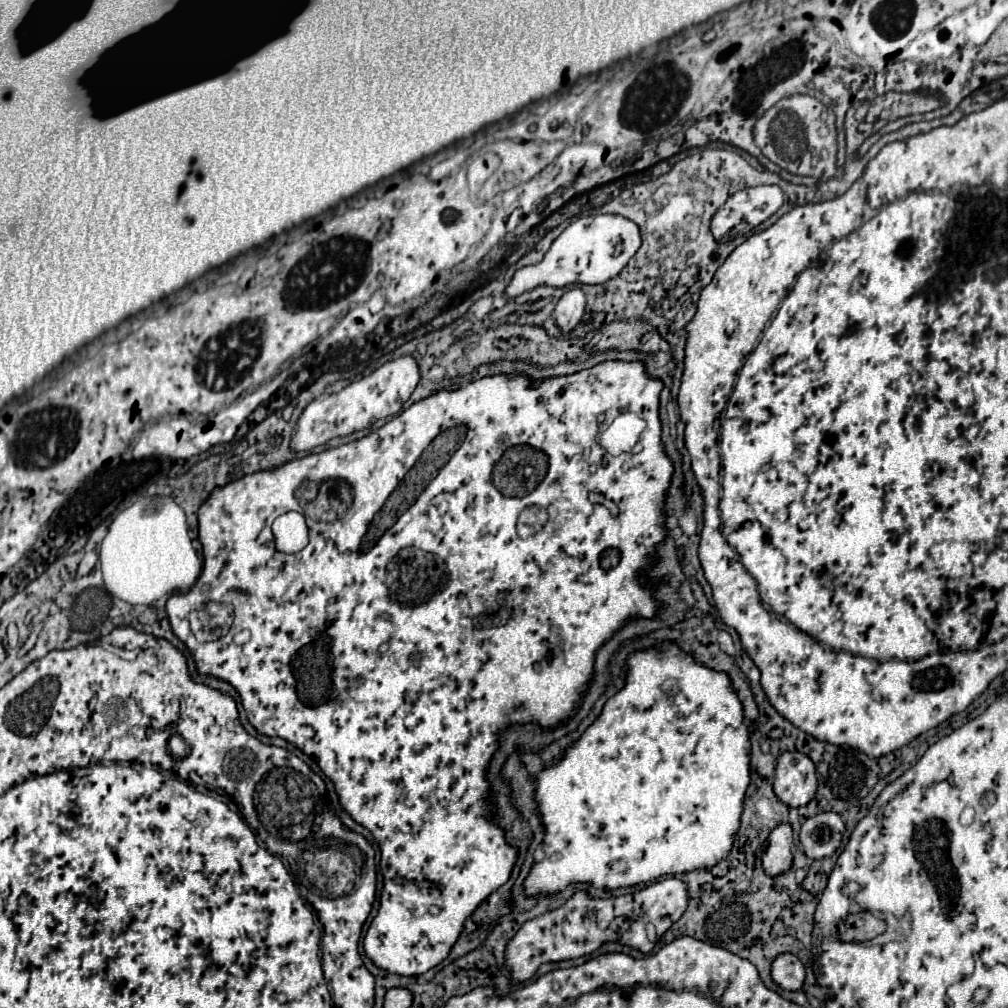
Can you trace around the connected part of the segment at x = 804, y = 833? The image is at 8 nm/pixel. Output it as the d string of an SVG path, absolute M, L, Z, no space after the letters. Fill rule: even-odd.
M822 812L822 814L808 818L802 824L800 842L808 858L820 860L820 858L832 856L840 848L844 832L846 832L846 826L840 814Z

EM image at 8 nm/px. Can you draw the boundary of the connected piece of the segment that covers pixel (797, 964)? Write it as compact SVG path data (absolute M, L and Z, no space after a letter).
M780 954L772 964L772 980L784 990L800 990L804 984L804 964L794 954Z

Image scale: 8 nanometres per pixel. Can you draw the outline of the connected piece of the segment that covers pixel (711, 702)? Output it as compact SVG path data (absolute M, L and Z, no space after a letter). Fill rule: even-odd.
M660 642L660 644L658 644L658 646L652 646L652 648L644 648L644 650L636 650L636 652L630 652L630 654L628 654L628 656L626 656L626 664L624 664L624 674L626 674L626 682L624 682L624 688L622 688L622 690L618 690L618 692L616 692L616 694L614 694L614 696L612 696L612 698L610 698L610 700L608 700L608 702L606 702L606 704L604 704L604 708L602 708L602 712L600 712L600 714L598 714L598 718L596 718L596 720L594 720L594 722L592 722L592 724L590 724L590 726L588 726L588 728L586 728L586 730L584 730L584 734L582 734L582 736L580 736L580 738L578 738L578 740L576 740L576 742L572 742L572 744L570 744L570 746L568 746L568 748L566 748L566 750L564 750L564 754L562 754L562 756L560 756L560 758L558 758L558 760L556 760L556 762L554 762L554 764L550 764L550 766L544 766L544 768L542 768L542 770L540 770L540 772L538 772L538 776L536 776L536 790L534 790L534 800L536 800L536 804L538 804L538 814L540 814L540 820L542 820L542 826L544 826L544 842L542 842L542 846L540 846L540 848L542 848L542 852L544 852L544 858L542 858L542 860L536 860L536 862L534 862L534 866L532 866L532 868L530 868L530 874L528 874L528 876L526 876L526 880L524 880L524 884L522 884L522 886L524 886L524 894L526 894L526 896L528 896L528 898L536 898L536 896L556 896L556 894L558 894L558 892L562 892L562 890L564 890L564 888L566 888L566 886L568 886L568 884L574 884L574 882L580 882L580 884L582 884L582 882L588 882L588 884L592 884L592 886L594 886L594 888L606 888L606 890L616 890L616 888L624 888L624 886L636 886L636 884L640 884L640 882L650 882L650 880L656 880L656 878L660 878L660 876L664 876L664 874L682 874L682 872L690 872L690 870L710 870L710 866L716 866L716 864L718 864L718 862L720 862L720 860L722 860L722 858L726 858L726 854L728 854L728 852L730 852L730 846L732 846L732 842L734 842L734 836L736 836L736 832L738 832L738 828L740 828L740 816L742 816L742 810L744 810L744 796L746 796L746 788L748 788L748 784L750 784L750 738L748 738L748 728L746 728L746 724L744 724L744 712L742 712L742 702L740 702L740 700L738 700L738 694L736 694L736 690L734 690L734 688L732 688L732 682L730 682L730 678L728 678L728 674L726 674L726 672L716 672L716 670L712 670L712 668L708 668L708 666L704 666L704 664L700 664L700 662L696 662L696 660L694 660L694 656L692 656L692 654L688 654L688 652L686 652L686 650L682 650L682 648L680 648L680 646L678 646L678 644L674 644L674 642ZM664 682L666 682L666 684L670 684L670 690L678 690L678 692L676 692L676 694L666 694L666 690L664 690L664 688L662 688L662 686L664 686Z

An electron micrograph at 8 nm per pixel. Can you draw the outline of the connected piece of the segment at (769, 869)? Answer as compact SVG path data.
M790 824L776 826L766 840L766 848L762 856L766 874L776 878L778 874L784 874L786 870L790 870L790 862L794 860L794 850L796 848L794 848Z

